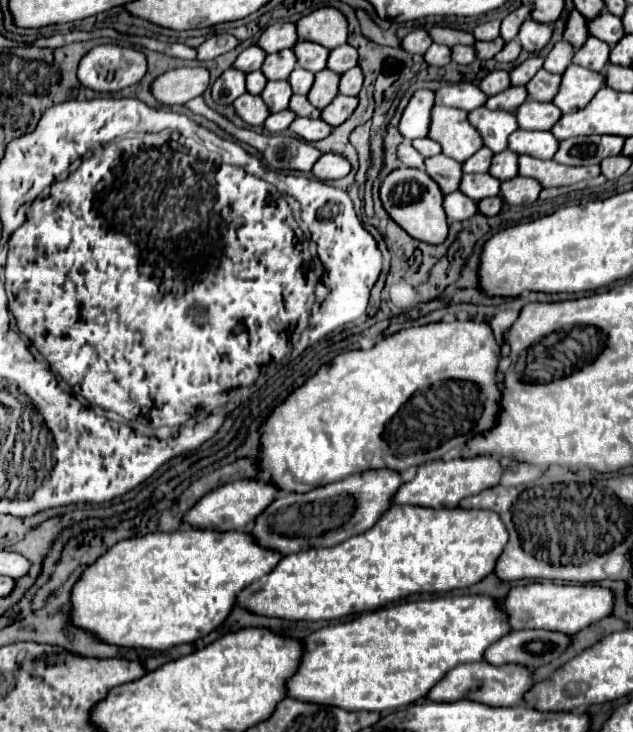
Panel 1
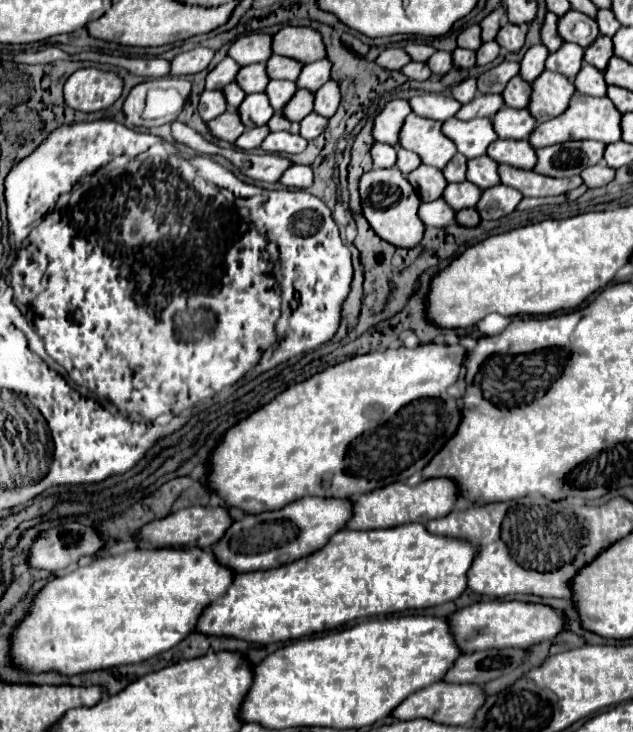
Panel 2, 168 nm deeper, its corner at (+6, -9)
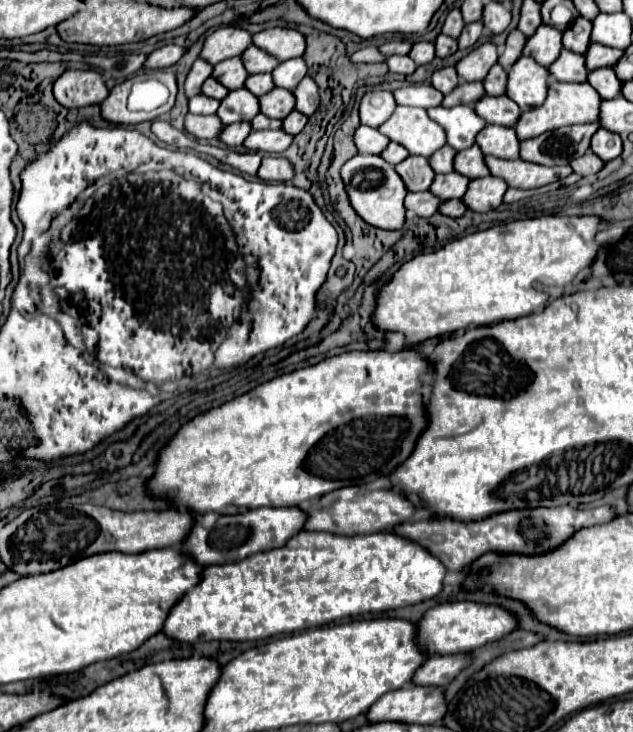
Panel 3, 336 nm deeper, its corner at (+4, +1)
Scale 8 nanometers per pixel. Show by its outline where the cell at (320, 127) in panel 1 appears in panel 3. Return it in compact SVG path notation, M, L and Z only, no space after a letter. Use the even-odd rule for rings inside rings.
M258 130L246 138L244 146L248 150L258 150L264 154L280 154L292 144L294 136L286 134L284 130Z

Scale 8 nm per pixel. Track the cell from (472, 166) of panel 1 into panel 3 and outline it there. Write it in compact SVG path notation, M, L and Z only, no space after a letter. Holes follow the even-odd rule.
M444 146L442 150L438 150L432 158L430 158L430 164L434 168L434 172L452 172L454 170L454 158L456 158L456 150L452 146Z

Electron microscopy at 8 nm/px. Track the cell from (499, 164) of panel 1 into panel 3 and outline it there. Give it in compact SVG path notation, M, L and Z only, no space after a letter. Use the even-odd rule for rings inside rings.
M474 144L472 148L462 150L458 154L458 158L456 158L456 170L460 174L468 176L470 180L482 178L482 176L488 176L490 174L490 170L488 170L488 166L484 162L484 154L482 154L482 150L480 150L478 144Z

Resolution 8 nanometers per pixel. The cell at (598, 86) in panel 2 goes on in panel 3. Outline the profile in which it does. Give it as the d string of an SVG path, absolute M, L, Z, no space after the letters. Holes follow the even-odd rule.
M562 50L558 62L550 66L550 74L560 82L586 82L586 58L582 54L574 54L570 50Z

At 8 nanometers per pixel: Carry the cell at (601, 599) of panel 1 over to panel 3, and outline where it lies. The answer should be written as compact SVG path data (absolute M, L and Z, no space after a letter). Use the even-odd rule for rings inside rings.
M462 600L430 608L418 622L418 626L422 626L422 642L426 642L430 650L434 650L434 654L456 654L462 650L476 650L504 638L518 628L518 618L500 604Z

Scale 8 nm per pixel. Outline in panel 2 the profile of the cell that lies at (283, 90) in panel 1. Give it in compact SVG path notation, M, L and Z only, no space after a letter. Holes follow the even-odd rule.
M248 94L246 100L238 106L238 112L240 112L240 122L246 128L250 128L252 122L254 126L264 126L274 114L266 94Z

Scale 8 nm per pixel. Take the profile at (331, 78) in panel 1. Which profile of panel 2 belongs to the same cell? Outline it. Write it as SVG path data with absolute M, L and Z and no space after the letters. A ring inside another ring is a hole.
M298 90L292 100L284 106L284 112L280 112L290 122L300 122L304 116L312 112L312 92Z

